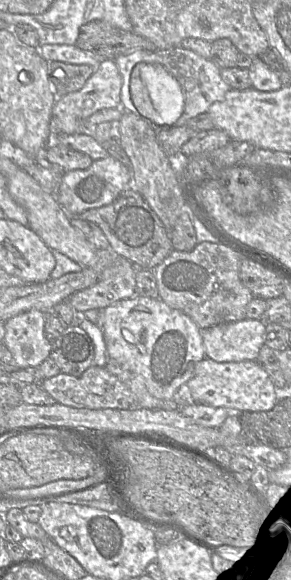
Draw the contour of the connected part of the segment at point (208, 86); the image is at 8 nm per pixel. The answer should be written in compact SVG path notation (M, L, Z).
M181 46L156 51L139 49L130 54L119 55L115 58L115 63L122 77L120 108L123 111L130 111L138 115L130 95L130 77L134 66L141 62L161 64L179 82L185 101L183 113L173 125L174 127L185 125L191 118L206 113L213 103L222 101L225 94L231 90L230 86L221 78L221 68L219 68L212 59L205 59L195 52L184 49Z

